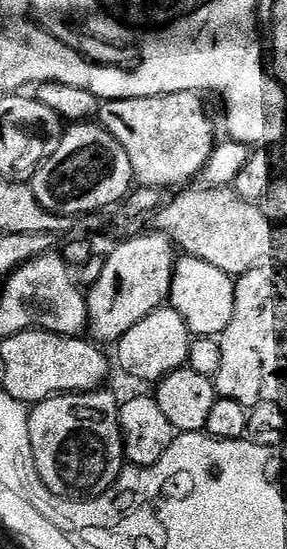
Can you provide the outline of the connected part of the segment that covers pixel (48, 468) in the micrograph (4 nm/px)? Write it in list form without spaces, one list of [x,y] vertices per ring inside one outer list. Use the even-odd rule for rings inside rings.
[[[108,388],[79,394],[57,394],[45,402],[35,403],[28,416],[30,444],[34,452],[37,474],[52,494],[60,498],[87,500],[105,494],[125,469],[124,441],[120,431],[121,399],[115,398]]]

